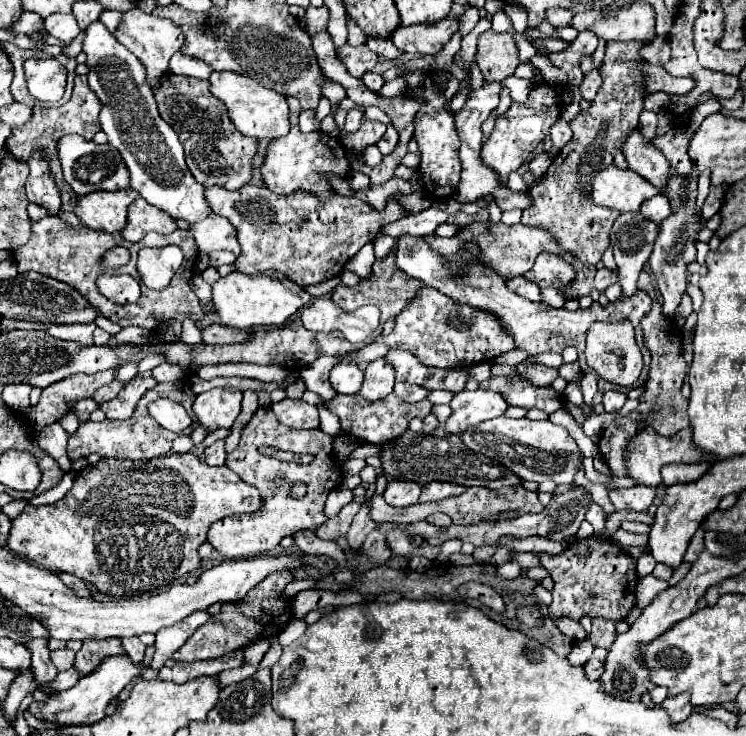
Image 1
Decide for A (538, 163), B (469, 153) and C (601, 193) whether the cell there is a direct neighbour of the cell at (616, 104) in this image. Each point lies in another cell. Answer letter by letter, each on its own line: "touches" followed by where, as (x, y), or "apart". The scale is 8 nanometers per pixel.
A: touches (547, 168)
B: touches (530, 201)
C: touches (591, 188)

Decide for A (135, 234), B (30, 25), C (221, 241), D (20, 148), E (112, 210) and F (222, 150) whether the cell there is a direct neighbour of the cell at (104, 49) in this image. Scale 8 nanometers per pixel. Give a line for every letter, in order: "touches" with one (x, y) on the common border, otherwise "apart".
A: touches (157, 207)
B: apart
C: touches (200, 219)
D: touches (98, 100)
E: touches (135, 190)
F: touches (178, 138)

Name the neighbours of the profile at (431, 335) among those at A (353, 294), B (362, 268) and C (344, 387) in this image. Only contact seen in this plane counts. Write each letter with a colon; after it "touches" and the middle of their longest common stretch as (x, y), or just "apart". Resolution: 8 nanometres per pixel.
A: touches (407, 302)
B: apart
C: touches (349, 363)

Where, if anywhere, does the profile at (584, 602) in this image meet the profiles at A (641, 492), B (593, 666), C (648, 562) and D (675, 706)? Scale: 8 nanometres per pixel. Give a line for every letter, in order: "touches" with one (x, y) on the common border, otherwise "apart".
A: apart
B: apart
C: touches (635, 568)
D: apart

